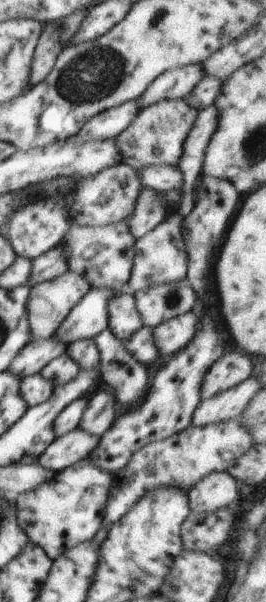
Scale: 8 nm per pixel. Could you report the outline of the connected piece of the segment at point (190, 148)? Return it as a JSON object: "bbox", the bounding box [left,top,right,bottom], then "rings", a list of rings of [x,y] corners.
{"bbox":[175,105,218,216],"rings":[[[214,105],[200,109],[184,140],[180,162],[178,162],[178,168],[182,170],[182,176],[184,176],[184,185],[181,188],[184,196],[175,209],[180,216],[188,216],[194,206],[194,182],[196,182],[196,176],[202,174],[204,150],[218,126],[216,112],[218,110]]]}

